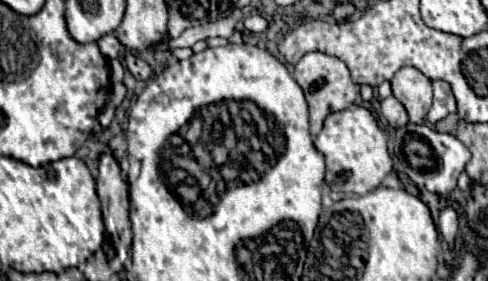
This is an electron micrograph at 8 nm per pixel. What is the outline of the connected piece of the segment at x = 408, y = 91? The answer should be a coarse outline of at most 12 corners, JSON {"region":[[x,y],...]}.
{"region":[[415,67],[391,79],[393,95],[411,123],[431,107],[431,81]]}

